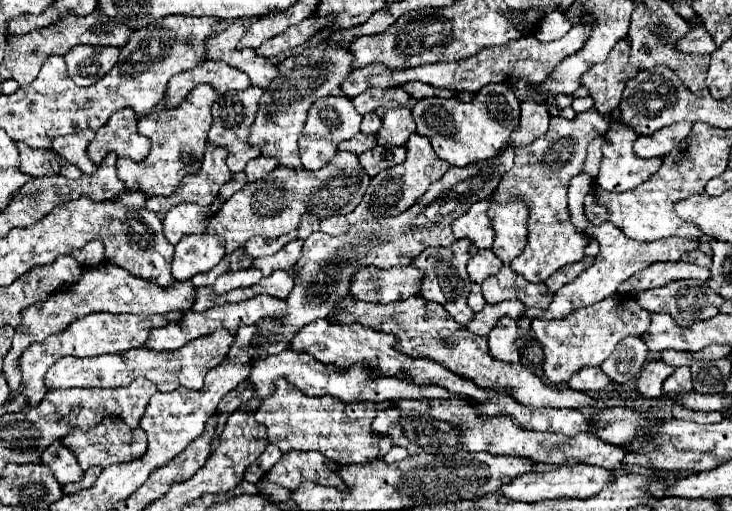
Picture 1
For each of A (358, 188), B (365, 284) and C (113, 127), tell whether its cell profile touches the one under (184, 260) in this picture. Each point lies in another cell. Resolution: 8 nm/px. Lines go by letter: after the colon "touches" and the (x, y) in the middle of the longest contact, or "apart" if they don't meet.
A: touches (222, 237)
B: apart
C: apart

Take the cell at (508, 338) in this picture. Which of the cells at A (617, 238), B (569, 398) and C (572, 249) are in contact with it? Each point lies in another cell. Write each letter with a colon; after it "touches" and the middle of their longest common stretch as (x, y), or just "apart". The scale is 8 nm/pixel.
A: touches (517, 327)
B: touches (495, 357)
C: apart

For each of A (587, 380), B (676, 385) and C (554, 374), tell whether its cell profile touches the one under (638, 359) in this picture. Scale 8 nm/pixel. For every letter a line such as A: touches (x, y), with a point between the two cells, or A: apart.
A: touches (607, 375)
B: apart
C: touches (616, 346)

